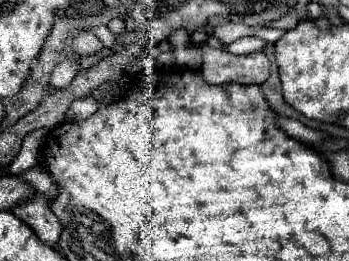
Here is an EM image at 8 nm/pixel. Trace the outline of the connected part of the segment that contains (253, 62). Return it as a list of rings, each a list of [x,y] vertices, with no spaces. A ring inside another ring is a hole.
[[[208,46],[202,74],[210,84],[262,84],[270,74],[270,60],[264,52],[236,56],[224,48],[216,50]]]

